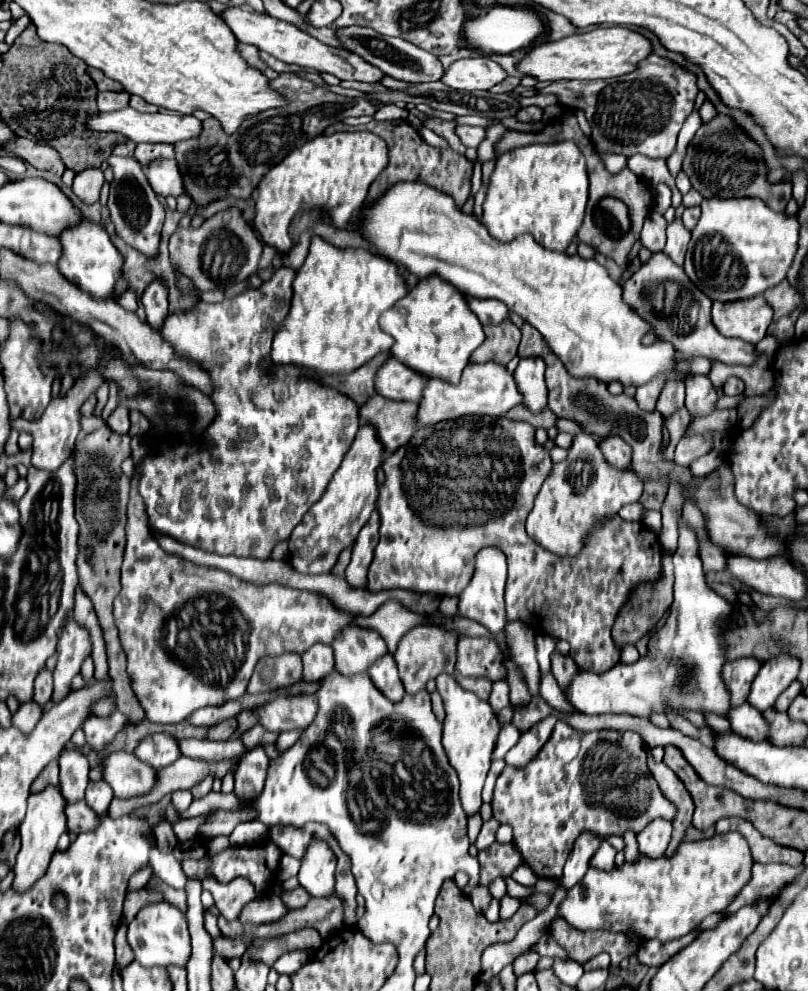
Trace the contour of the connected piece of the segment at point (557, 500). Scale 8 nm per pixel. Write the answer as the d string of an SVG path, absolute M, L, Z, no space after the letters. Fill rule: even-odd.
M582 432L574 438L568 458L560 464L554 464L550 478L546 478L534 508L528 514L526 532L546 550L572 556L582 548L582 538L586 538L586 530L590 530L594 522L614 516L624 504L638 502L640 496L642 480L632 470L620 470L606 462L594 440L590 440L590 434Z

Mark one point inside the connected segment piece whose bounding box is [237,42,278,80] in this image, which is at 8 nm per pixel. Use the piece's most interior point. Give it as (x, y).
(250, 53)

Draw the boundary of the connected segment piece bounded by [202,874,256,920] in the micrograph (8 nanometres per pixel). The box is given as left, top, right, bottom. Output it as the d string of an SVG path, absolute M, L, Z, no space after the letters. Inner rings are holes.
M208 874L202 880L204 890L210 890L214 896L214 902L218 906L218 910L228 918L236 918L240 914L240 910L256 898L256 890L252 886L250 880L238 877L228 883L228 886L223 886L212 874Z

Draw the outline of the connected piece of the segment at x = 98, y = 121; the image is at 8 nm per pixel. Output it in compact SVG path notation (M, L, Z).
M126 108L126 110L118 110L118 112L98 112L94 116L90 116L88 120L88 128L90 130L98 130L98 132L118 132L134 142L166 142L166 144L176 144L180 140L190 140L190 138L198 138L202 134L202 122L194 116L186 116L186 114L140 114L134 108Z

